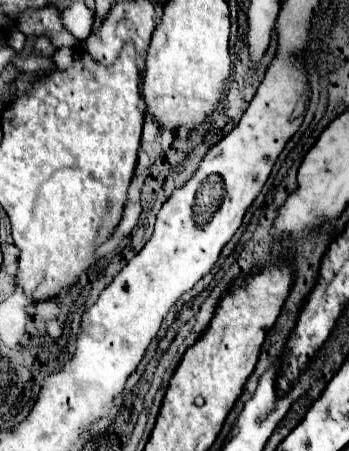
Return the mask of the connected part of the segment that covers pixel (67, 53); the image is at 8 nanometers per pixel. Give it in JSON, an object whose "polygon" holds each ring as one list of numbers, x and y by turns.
{"polygon":[[60,48,53,55,53,60,58,69,67,69,69,68,74,60,74,51,72,48]]}

